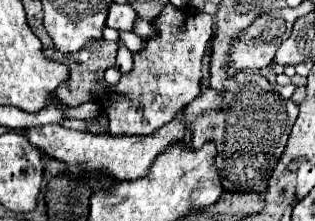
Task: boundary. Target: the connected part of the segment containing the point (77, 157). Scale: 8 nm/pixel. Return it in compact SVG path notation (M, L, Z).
M182 111L176 115L176 119L168 125L164 125L160 131L154 131L152 135L146 137L112 137L112 135L92 135L92 133L84 133L84 131L74 131L74 129L66 129L62 125L42 125L42 127L30 127L26 129L28 133L28 141L38 147L42 153L46 153L48 157L54 157L58 161L64 161L70 167L80 167L84 171L104 171L110 173L114 179L138 179L144 177L152 165L152 159L158 155L158 151L164 151L170 143L174 141L184 141L186 131L184 127L180 127L180 115Z

